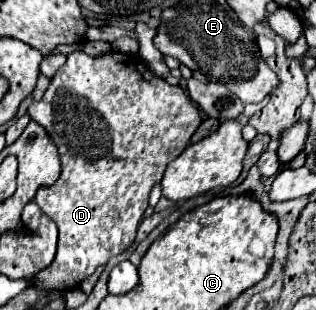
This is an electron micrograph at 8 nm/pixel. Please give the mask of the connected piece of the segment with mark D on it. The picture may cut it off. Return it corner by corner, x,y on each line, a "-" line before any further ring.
80,50
72,52
66,60
66,64
54,74
46,94
38,100
38,102
32,102
32,106
28,108
28,114
32,116
32,120
36,120
40,126
44,126
50,134
50,138
56,142
58,146
58,152
60,152
60,162
62,162
62,174
60,178
56,180
56,184
52,186
44,186
42,190
36,192
36,198
34,202
38,204
38,208
56,222
58,230
60,230
60,240
58,240
58,252
56,252
56,258
54,262
40,270
38,274
34,274
34,282
32,282
32,288
38,290
38,292
66,292
66,288
76,288
80,286
88,276
94,274
94,270
98,266
106,266
106,262
124,252
128,246
132,246
134,238
136,238
136,230
142,222
142,216
144,216
144,210
148,208
148,196
150,196
150,190
156,182
162,180
162,174
166,170
166,166
178,158
178,154
188,146
190,142
190,136
196,132
196,128
200,126
202,122
202,116
200,116
200,110
192,104
192,100
188,98
188,94
180,88
180,86
170,86
164,78
156,76
152,70
148,70
148,66
144,64
144,60
138,56
138,54
120,54
120,52
106,52
102,56
88,56

